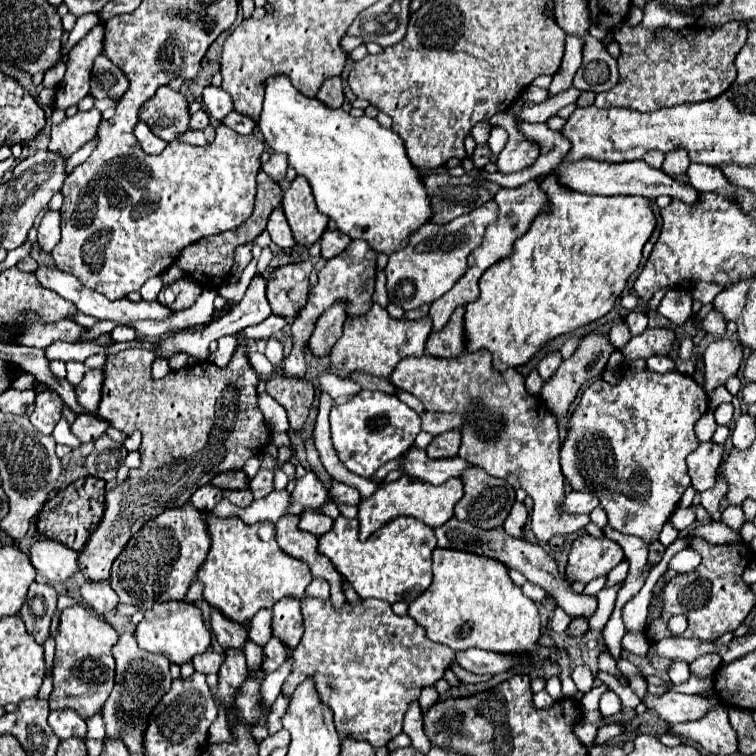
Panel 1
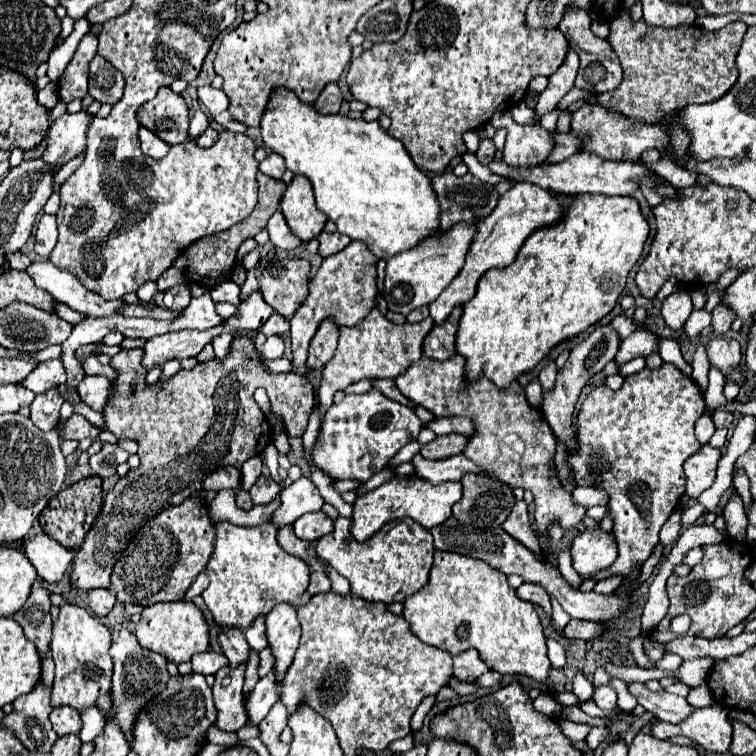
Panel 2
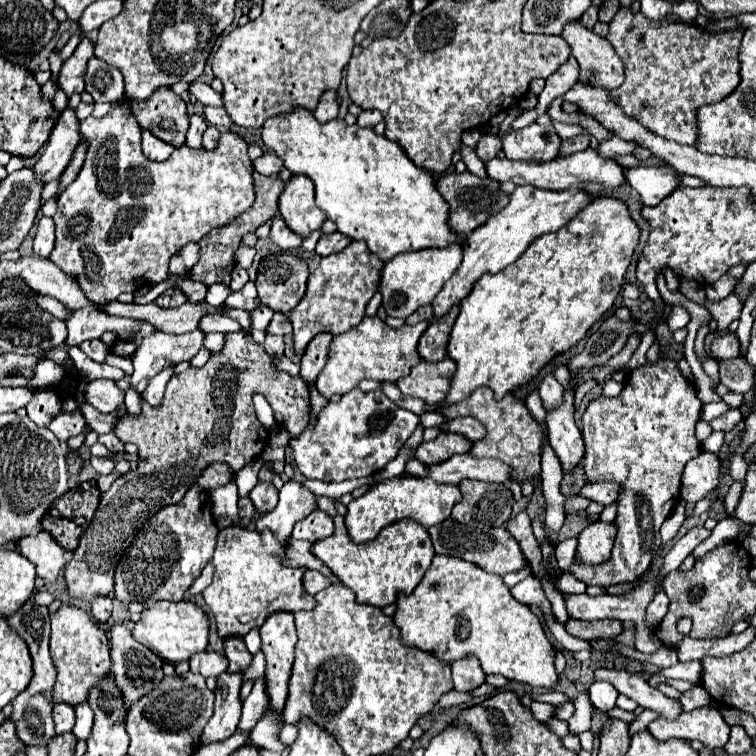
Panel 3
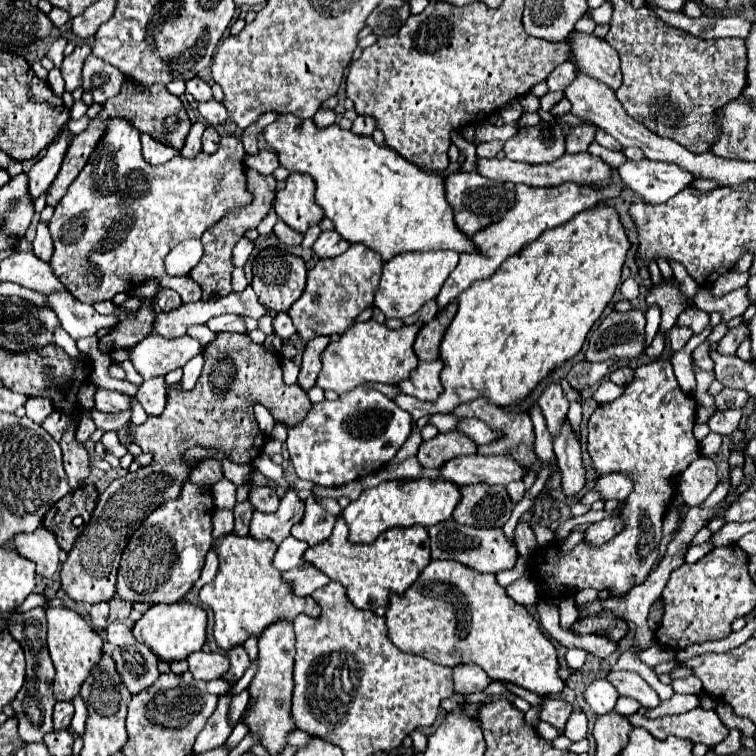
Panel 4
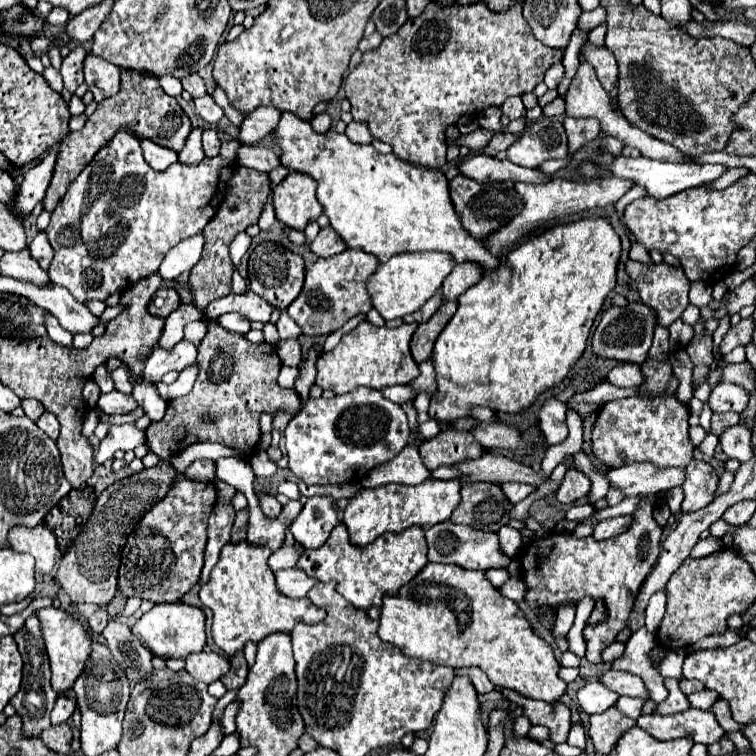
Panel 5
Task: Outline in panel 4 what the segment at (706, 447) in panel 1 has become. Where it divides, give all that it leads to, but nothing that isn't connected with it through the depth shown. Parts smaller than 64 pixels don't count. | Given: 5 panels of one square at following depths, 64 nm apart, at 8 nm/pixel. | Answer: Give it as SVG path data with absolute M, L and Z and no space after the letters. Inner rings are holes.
M700 456L680 474L678 490L686 506L698 506L708 498L716 484L718 484L716 462L708 456Z

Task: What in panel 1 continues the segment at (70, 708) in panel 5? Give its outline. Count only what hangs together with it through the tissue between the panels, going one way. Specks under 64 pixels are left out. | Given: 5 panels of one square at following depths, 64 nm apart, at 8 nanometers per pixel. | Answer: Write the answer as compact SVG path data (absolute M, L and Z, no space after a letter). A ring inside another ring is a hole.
M70 710L50 712L48 724L50 724L50 728L54 730L54 734L60 740L68 740L68 738L80 738L80 740L84 740L86 730L88 730L86 722L80 716L76 716L76 712L70 712Z

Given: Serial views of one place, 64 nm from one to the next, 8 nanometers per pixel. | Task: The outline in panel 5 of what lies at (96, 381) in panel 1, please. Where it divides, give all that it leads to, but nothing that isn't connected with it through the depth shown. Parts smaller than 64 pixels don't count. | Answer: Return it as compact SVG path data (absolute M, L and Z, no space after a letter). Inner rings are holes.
M110 392L110 394L102 394L98 400L98 408L104 414L126 414L130 410L134 410L138 404L132 398L132 394L124 394L124 392Z

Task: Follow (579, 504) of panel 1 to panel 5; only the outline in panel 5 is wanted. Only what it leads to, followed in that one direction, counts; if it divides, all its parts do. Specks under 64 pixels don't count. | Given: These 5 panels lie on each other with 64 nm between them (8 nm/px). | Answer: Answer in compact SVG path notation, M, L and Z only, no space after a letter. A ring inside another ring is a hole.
M630 464L608 470L606 478L610 488L620 488L624 496L638 496L682 486L684 470L682 468L656 470L652 464Z

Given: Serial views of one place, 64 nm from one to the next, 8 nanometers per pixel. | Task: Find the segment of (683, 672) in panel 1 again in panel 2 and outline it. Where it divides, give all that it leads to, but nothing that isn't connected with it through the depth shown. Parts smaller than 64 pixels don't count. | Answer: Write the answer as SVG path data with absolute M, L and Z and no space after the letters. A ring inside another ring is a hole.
M664 654L662 662L660 662L660 670L666 670L666 672L676 672L678 668L682 666L682 658L676 656L676 654Z

